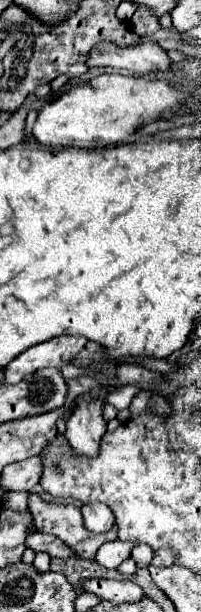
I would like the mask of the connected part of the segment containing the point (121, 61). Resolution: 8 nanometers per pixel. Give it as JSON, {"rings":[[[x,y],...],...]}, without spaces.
{"rings":[[[101,41],[87,57],[89,69],[117,67],[117,69],[129,69],[135,75],[157,73],[169,69],[169,65],[171,59],[155,41],[145,41],[139,45],[123,45],[123,47],[113,45],[113,41]]]}

